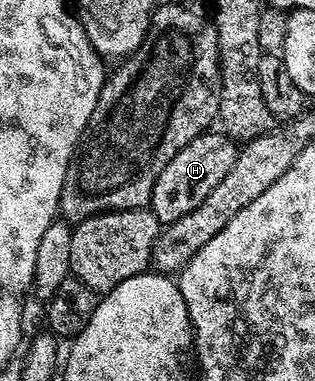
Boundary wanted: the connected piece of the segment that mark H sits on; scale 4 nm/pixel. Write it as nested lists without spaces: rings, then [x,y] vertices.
[[[203,132],[184,148],[180,148],[180,152],[176,152],[176,156],[172,156],[168,164],[164,164],[164,172],[156,176],[148,208],[157,216],[159,223],[175,222],[180,220],[180,216],[188,216],[188,212],[200,208],[208,192],[212,192],[212,188],[216,188],[216,184],[220,184],[220,180],[224,180],[228,172],[232,172],[239,151],[235,139],[222,132],[210,133]]]

